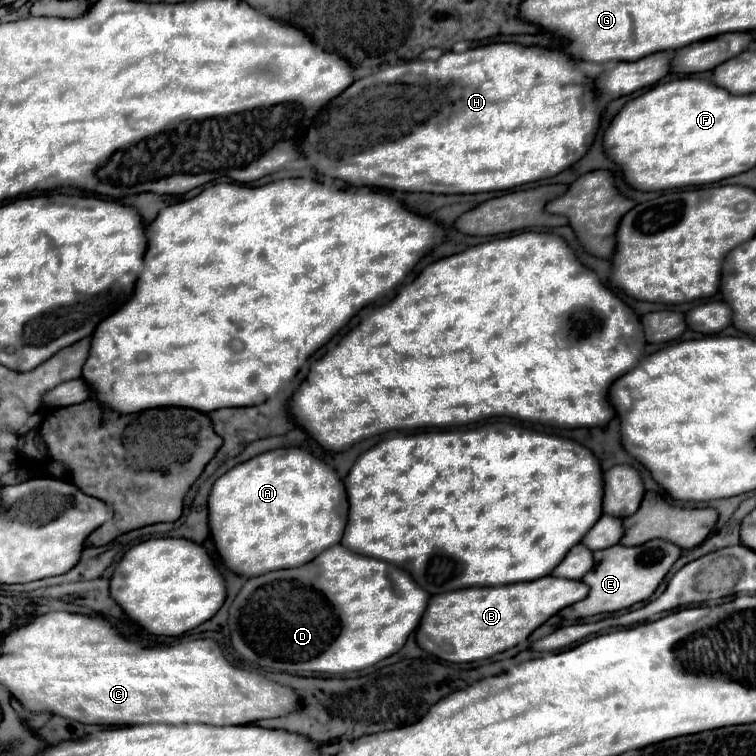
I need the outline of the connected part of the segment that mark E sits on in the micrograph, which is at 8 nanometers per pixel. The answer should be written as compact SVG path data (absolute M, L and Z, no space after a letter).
M650 540L648 544L636 546L636 548L620 548L620 544L594 552L594 568L582 578L584 584L588 584L590 592L584 600L568 606L560 612L562 618L588 618L596 614L608 614L618 612L624 608L630 608L636 602L648 600L658 584L664 580L666 572L672 568L672 564L678 560L680 548L674 544L668 544L664 540Z

